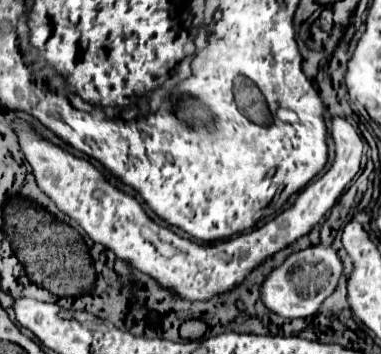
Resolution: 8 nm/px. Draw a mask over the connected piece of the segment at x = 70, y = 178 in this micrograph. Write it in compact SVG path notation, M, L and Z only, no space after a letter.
M333 118L331 130L335 140L333 166L319 180L311 182L305 190L301 190L289 210L281 212L265 226L241 234L233 240L217 244L199 244L189 238L181 238L169 228L153 222L133 196L127 196L125 192L111 186L105 176L87 160L77 158L61 150L59 146L39 138L29 126L17 124L17 136L21 140L25 158L33 166L37 186L55 202L55 206L69 218L73 218L93 242L115 252L115 256L123 260L131 270L139 270L151 276L161 288L187 302L205 302L225 292L231 292L235 286L243 284L243 280L267 258L285 250L301 236L307 236L337 204L347 184L359 172L363 142L357 130L345 118Z

